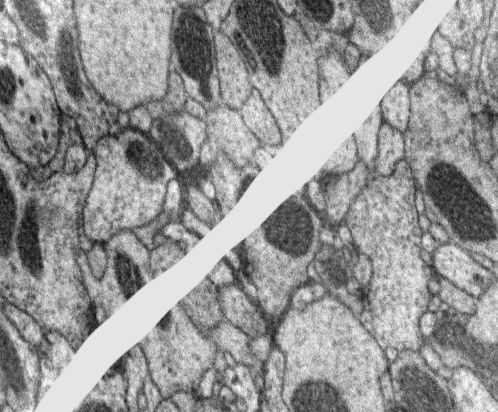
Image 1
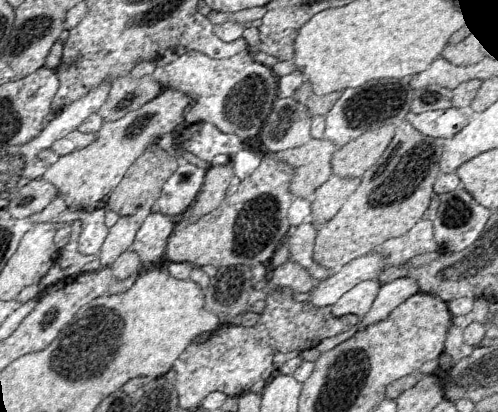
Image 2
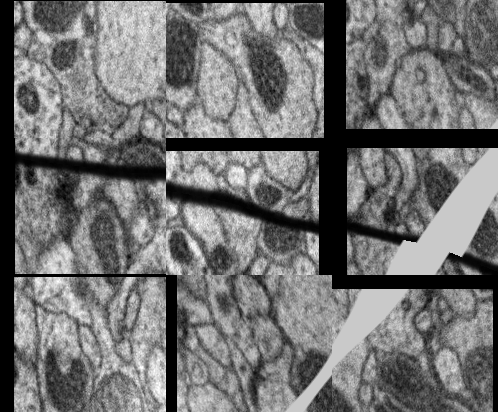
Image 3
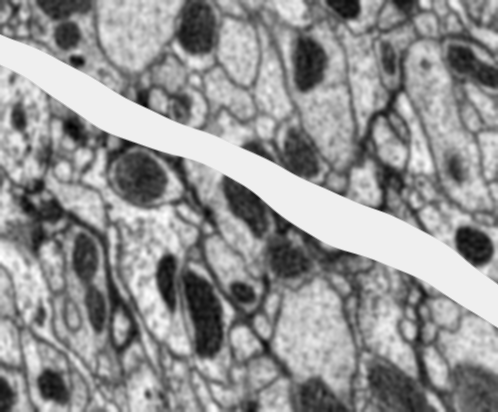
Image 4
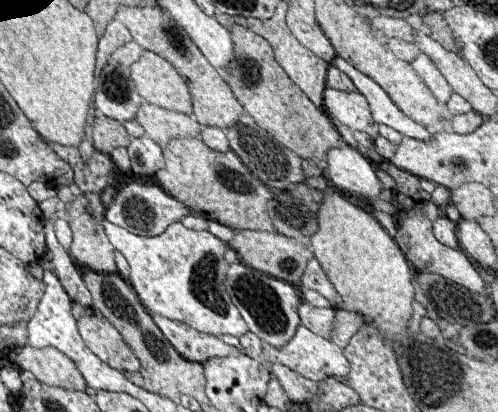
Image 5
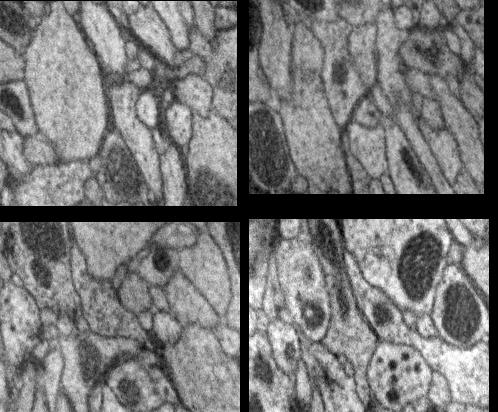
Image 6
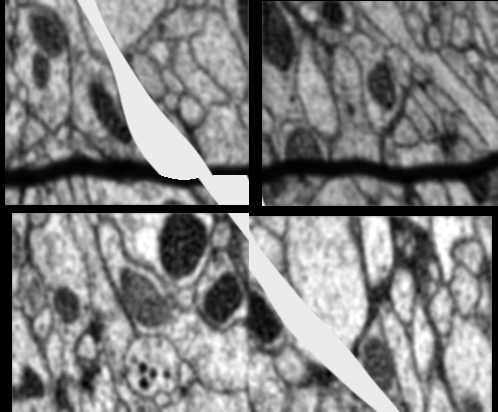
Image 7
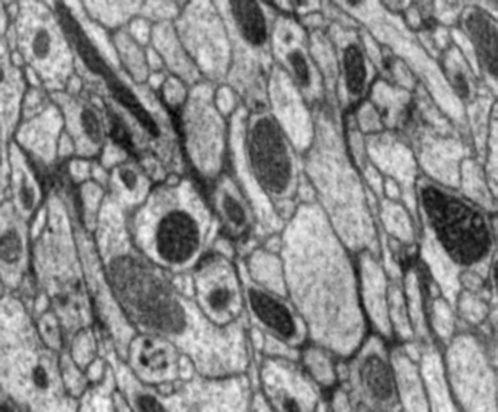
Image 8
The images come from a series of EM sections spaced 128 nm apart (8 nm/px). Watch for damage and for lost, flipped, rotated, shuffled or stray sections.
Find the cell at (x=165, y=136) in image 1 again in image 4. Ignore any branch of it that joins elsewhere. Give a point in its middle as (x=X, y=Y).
(x=189, y=111)

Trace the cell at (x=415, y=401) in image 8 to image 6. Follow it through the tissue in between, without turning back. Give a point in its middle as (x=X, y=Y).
(x=124, y=97)

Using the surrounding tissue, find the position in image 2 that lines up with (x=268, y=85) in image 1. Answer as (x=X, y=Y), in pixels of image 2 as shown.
(x=361, y=200)

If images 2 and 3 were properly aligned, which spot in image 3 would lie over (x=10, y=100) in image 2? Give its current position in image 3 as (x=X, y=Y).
(x=60, y=371)

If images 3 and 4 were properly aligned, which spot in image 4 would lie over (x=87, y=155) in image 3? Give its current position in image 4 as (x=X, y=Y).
(x=79, y=169)

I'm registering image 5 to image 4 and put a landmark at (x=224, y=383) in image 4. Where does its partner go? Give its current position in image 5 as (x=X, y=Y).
(x=305, y=352)

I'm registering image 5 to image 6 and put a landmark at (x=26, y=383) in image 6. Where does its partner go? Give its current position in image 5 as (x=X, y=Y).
(x=38, y=259)

